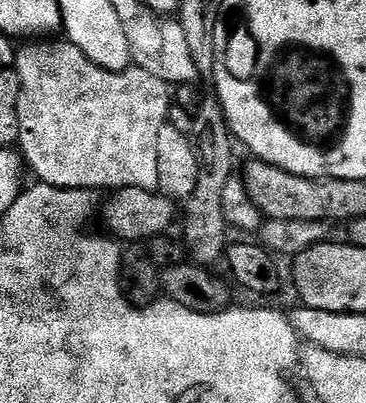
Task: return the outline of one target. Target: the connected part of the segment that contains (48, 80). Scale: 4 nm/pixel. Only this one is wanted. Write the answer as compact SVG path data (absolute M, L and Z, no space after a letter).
M30 41L19 46L16 51L16 70L20 81L20 93L18 94L18 142L22 157L27 168L30 167L38 174L41 182L53 187L77 187L79 189L99 189L98 187L135 187L136 189L148 189L158 191L160 181L160 169L156 165L156 141L160 137L160 129L168 125L166 114L170 111L171 84L160 81L160 77L152 77L152 73L144 73L144 69L133 65L124 71L109 71L100 65L96 65L88 57L84 57L82 50L69 41L62 43L50 43L54 41Z

